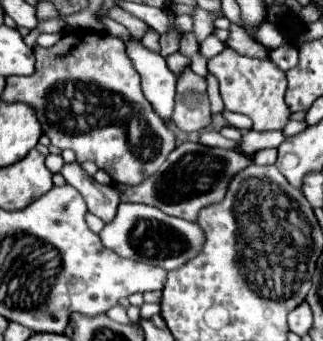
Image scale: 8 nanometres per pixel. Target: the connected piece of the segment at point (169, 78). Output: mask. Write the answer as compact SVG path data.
M139 41L127 45L127 55L131 57L135 69L141 75L145 99L153 105L155 113L169 123L175 109L175 85L177 77L167 69L165 59L157 53L145 49Z

